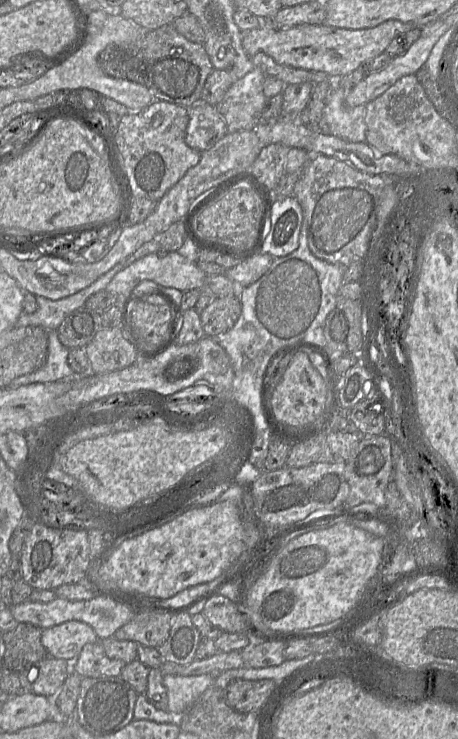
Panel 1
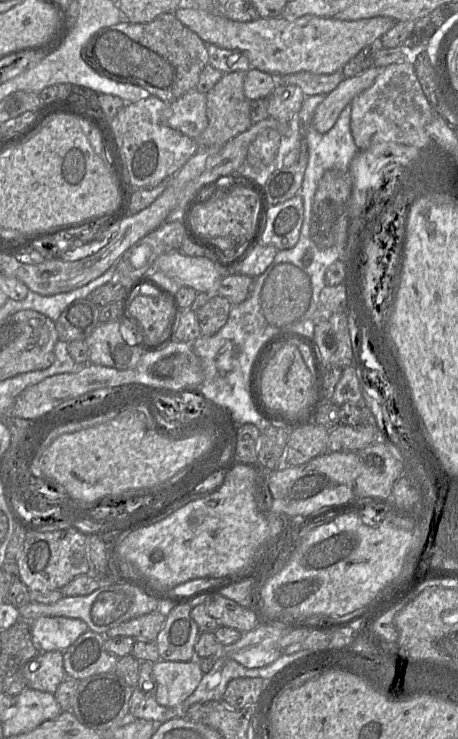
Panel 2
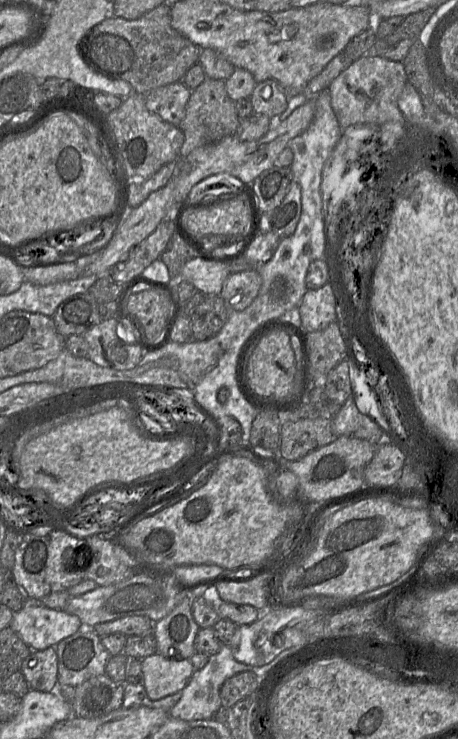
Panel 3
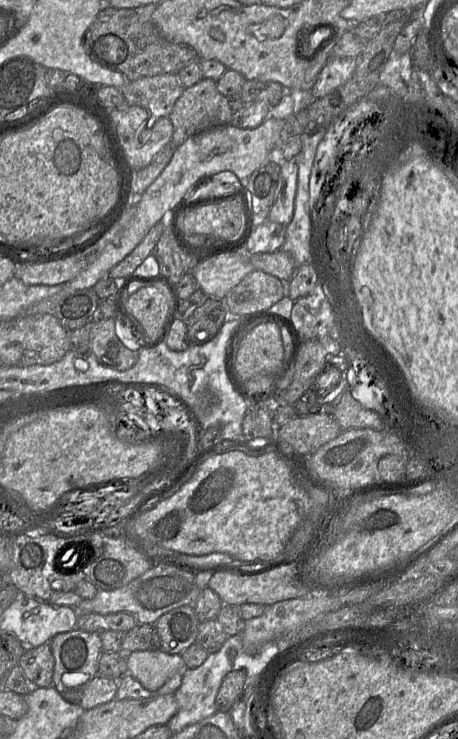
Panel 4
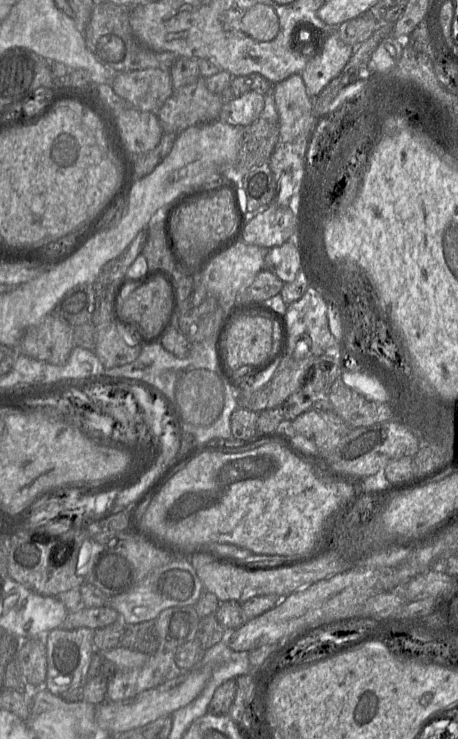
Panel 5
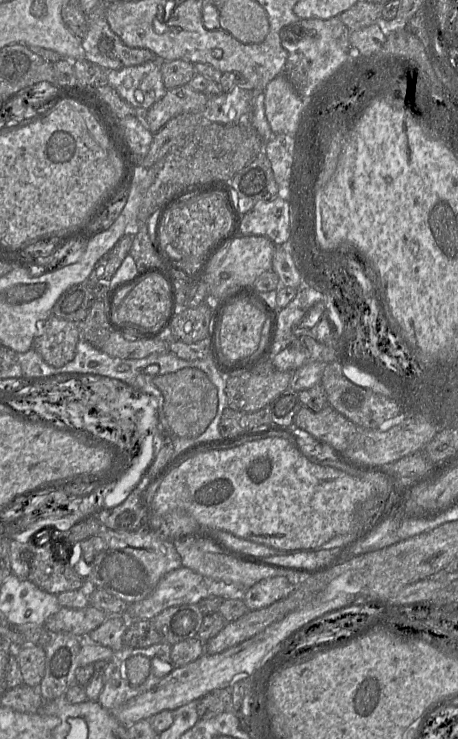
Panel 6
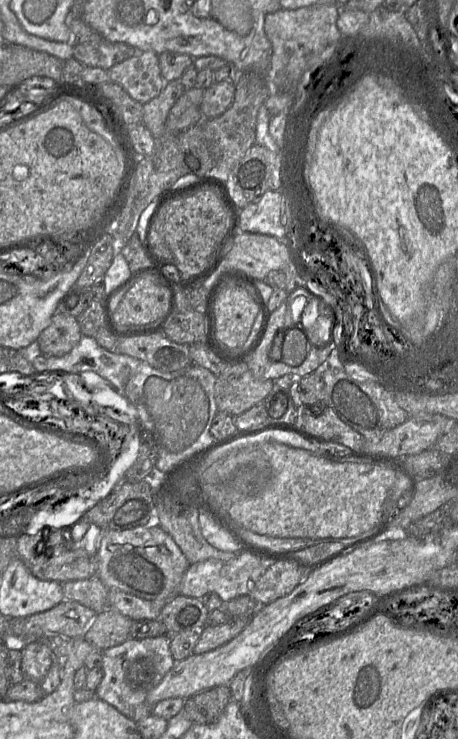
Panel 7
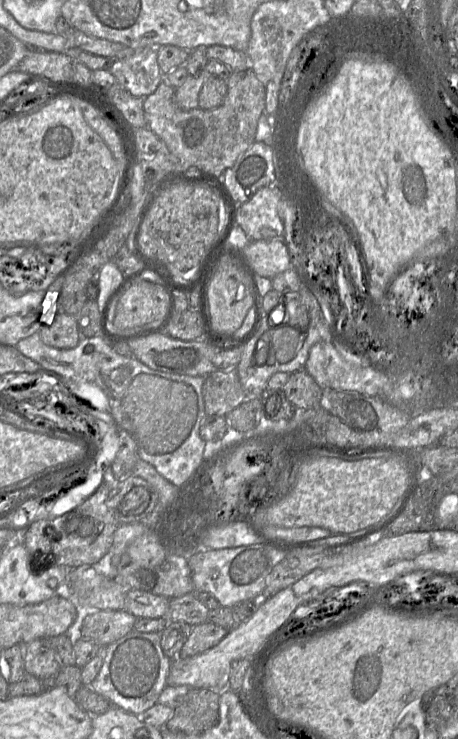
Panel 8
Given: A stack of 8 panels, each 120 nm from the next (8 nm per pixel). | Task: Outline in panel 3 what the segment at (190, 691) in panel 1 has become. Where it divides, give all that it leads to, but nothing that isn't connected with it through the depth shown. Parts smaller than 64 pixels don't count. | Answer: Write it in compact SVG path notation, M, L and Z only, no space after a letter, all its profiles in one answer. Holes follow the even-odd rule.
M159 653L141 659L142 685L151 700L182 691L195 671L189 659L167 659Z

